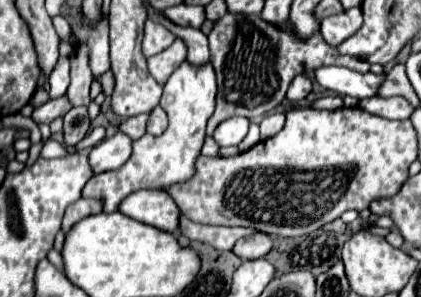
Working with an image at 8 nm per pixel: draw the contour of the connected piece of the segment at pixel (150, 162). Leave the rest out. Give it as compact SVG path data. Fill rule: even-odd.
M181 62L179 68L171 74L167 84L163 86L163 96L159 106L167 112L169 116L169 128L165 134L159 137L146 133L133 144L133 154L131 158L119 168L111 172L101 172L95 174L83 188L83 198L93 198L101 200L103 212L115 212L125 196L131 192L143 190L143 188L157 188L163 190L169 184L175 182L185 182L191 178L191 172L195 172L193 164L195 158L201 152L203 138L205 138L205 124L213 114L215 108L215 94L217 94L217 84L215 84L215 72L213 66L207 64L191 64L191 62Z

